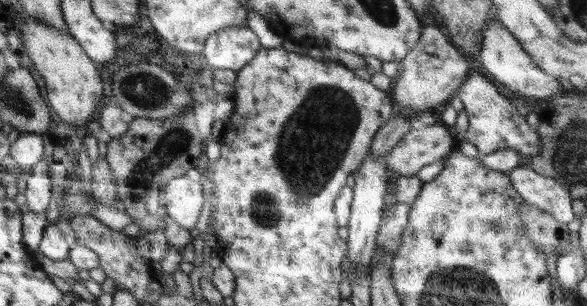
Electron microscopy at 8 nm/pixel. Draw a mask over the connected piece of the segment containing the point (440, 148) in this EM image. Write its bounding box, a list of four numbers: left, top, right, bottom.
[385,125,457,176]

